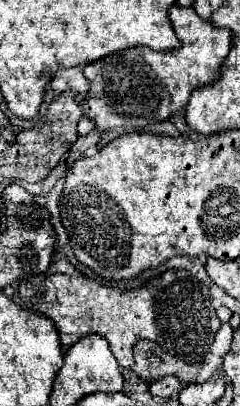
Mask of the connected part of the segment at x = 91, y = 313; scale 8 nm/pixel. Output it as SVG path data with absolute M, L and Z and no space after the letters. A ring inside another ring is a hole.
M57 256L53 260L53 264L47 268L47 272L43 272L39 276L31 276L29 280L25 280L19 286L19 298L27 310L39 312L55 322L63 354L81 338L85 338L89 334L99 334L109 342L109 348L111 348L119 368L129 370L129 372L133 372L133 366L135 366L133 346L137 344L137 340L153 340L163 350L167 350L171 356L175 356L177 360L203 362L205 354L209 352L209 346L213 344L215 332L221 328L215 308L211 306L209 288L203 282L199 282L195 286L195 280L193 280L191 272L187 272L187 270L169 270L163 276L149 280L143 288L121 292L117 288L109 288L95 280L85 278L81 272L75 270L75 266L65 256Z

